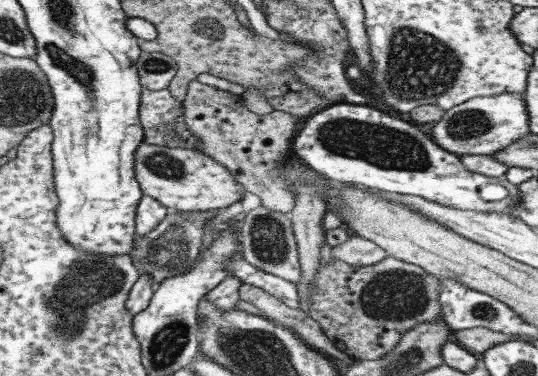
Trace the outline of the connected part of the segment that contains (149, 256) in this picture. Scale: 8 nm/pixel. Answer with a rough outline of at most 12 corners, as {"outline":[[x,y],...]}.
{"outline":[[217,210],[172,212],[134,237],[133,267],[152,288],[187,273]]}

